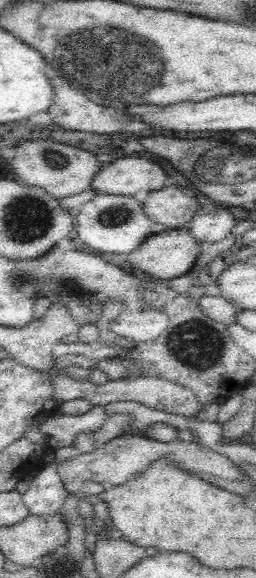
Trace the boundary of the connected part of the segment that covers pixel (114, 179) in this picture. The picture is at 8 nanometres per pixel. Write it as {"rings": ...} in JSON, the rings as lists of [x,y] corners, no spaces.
{"rings":[[[120,157],[95,173],[91,189],[96,194],[133,196],[141,189],[150,192],[161,189],[167,177],[159,163],[145,157]]]}

